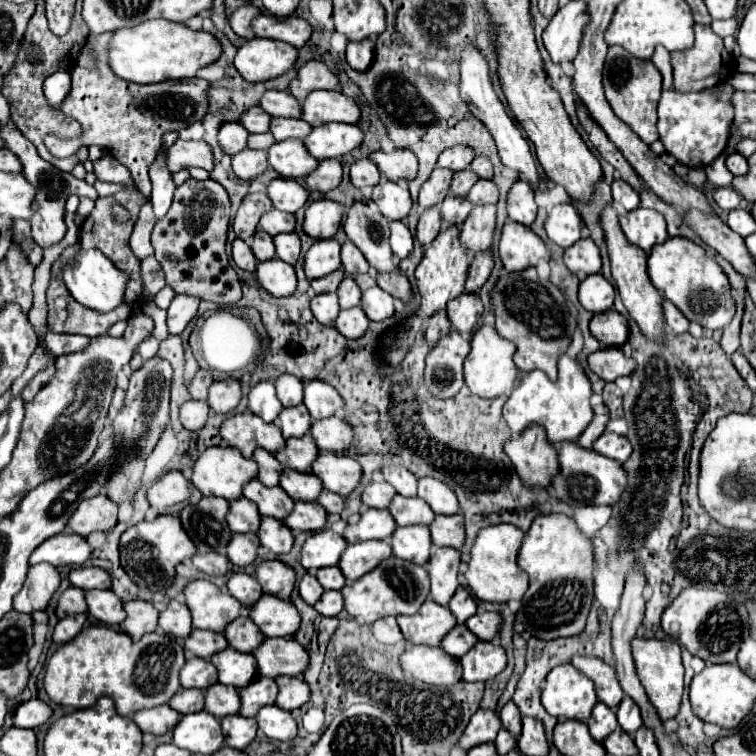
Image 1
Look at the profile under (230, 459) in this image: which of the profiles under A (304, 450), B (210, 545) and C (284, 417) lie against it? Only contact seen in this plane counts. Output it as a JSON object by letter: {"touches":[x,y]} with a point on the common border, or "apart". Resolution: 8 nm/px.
{"A":"apart","B":{"touches":[218,496]},"C":"apart"}

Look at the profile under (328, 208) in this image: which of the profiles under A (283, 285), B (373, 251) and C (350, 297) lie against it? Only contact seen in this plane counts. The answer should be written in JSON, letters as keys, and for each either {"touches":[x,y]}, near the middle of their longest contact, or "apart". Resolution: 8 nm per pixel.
{"A":"apart","B":{"touches":[343,217]},"C":"apart"}

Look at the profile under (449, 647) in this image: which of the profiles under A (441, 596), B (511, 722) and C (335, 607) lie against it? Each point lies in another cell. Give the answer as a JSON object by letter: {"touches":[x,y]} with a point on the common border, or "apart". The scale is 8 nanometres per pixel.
{"A":"apart","B":"apart","C":"apart"}

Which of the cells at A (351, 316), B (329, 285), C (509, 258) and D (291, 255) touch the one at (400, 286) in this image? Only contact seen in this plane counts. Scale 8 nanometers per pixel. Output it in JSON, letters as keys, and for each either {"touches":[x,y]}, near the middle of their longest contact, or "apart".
{"A":"apart","B":"apart","C":"apart","D":"apart"}

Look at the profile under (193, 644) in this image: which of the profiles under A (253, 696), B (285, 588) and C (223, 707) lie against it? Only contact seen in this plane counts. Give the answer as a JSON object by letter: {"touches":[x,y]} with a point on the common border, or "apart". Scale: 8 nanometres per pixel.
{"A":"apart","B":"apart","C":"apart"}

